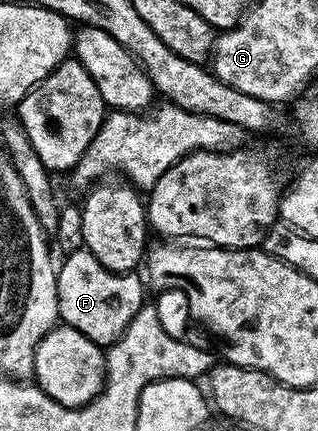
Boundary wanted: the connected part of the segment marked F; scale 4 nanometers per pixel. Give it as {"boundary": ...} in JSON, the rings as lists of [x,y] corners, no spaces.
{"boundary":[[[85,248],[67,254],[63,260],[59,262],[56,271],[59,320],[82,331],[82,335],[86,335],[86,339],[95,345],[107,347],[114,344],[126,331],[126,327],[130,327],[130,319],[134,319],[134,315],[138,315],[146,303],[146,285],[141,274],[136,271],[110,271],[102,267],[102,263],[98,263],[98,259],[94,259],[94,255]]]}

